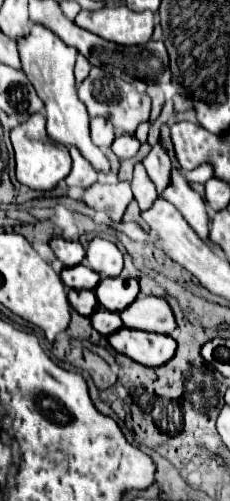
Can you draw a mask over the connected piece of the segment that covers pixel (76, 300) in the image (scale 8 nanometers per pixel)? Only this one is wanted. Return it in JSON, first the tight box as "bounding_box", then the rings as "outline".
{"bounding_box":[69,289,99,317],"outline":[[[71,289],[69,291],[69,303],[71,303],[71,307],[75,309],[75,311],[79,311],[81,315],[85,315],[85,317],[89,317],[89,315],[93,315],[97,309],[99,309],[99,303],[97,303],[97,297],[95,297],[95,293],[93,291],[75,291],[75,289]]]}

